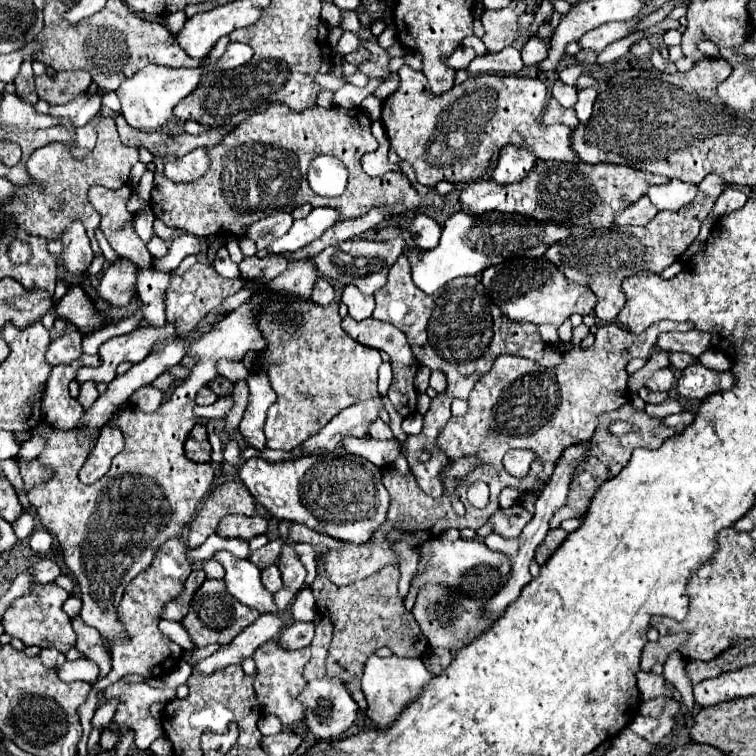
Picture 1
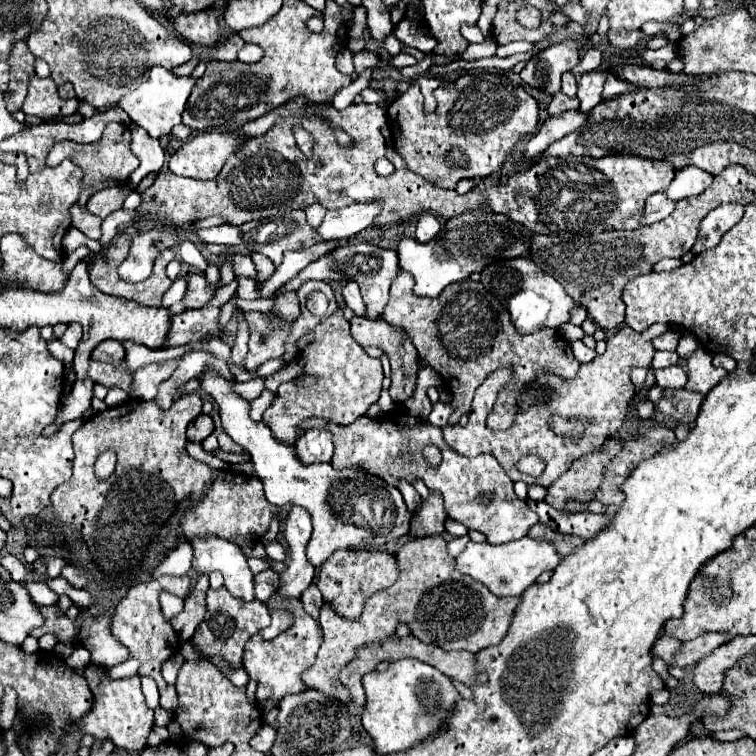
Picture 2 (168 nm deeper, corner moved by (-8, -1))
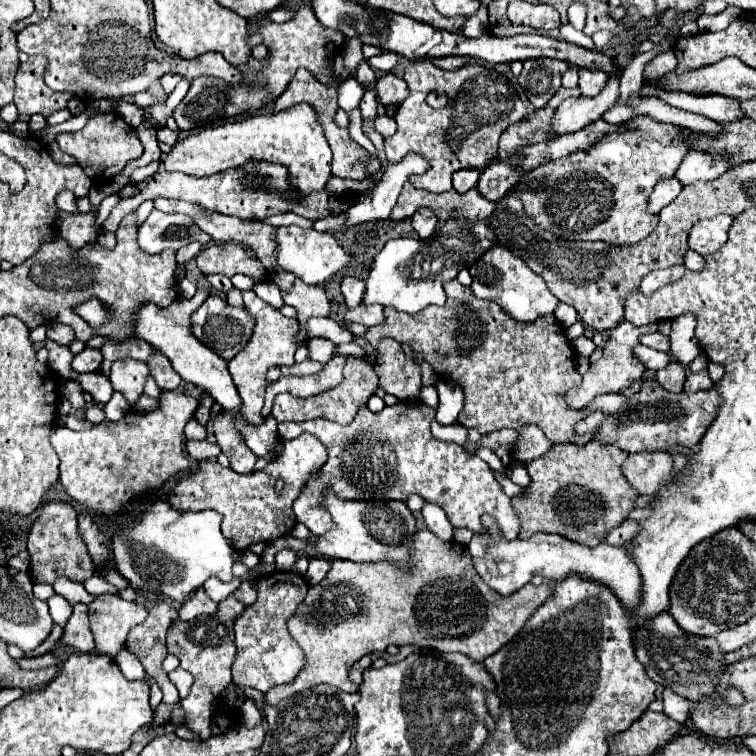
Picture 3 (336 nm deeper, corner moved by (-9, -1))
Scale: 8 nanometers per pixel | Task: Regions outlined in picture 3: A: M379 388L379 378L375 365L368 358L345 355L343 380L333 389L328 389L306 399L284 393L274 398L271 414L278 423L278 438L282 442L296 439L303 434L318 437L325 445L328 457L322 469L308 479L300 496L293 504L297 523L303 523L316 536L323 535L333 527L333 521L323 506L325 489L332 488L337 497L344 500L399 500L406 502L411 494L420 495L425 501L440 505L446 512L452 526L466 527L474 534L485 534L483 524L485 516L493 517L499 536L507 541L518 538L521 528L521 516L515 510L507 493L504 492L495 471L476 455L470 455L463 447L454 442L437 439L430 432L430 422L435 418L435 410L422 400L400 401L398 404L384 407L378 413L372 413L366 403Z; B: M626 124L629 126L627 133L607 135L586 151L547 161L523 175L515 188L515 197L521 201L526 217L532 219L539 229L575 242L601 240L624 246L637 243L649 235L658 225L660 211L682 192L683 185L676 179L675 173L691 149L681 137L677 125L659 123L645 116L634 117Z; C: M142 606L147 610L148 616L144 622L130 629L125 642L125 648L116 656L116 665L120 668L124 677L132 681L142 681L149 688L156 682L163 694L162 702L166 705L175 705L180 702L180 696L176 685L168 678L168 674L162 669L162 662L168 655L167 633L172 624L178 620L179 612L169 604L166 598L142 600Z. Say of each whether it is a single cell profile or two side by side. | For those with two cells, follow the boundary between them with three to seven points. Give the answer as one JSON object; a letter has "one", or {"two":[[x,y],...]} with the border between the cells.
{"A":{"two":[[365,405],[346,424],[324,417],[278,423]]},"B":{"two":[[674,176],[664,177],[649,194],[646,209],[656,216]]},"C":{"two":[[125,648],[139,661],[152,682]]}}

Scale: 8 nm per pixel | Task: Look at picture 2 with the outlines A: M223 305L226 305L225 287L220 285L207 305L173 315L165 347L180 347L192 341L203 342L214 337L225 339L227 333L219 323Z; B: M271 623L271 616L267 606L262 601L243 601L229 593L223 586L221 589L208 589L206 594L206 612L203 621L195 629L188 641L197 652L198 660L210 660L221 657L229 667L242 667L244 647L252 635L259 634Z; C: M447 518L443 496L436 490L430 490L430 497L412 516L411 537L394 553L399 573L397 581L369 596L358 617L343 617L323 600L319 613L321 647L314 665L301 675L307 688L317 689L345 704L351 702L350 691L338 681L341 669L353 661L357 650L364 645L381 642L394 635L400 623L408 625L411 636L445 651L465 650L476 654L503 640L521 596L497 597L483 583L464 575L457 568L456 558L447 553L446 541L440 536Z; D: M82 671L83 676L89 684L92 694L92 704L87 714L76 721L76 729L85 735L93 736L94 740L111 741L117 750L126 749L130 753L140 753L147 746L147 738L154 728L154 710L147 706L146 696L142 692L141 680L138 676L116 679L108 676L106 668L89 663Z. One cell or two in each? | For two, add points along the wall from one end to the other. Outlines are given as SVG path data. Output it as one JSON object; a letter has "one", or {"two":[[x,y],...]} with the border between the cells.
{"A":"one","B":"one","C":{"two":[[439,536],[437,534],[430,534],[411,537]]},"D":"one"}

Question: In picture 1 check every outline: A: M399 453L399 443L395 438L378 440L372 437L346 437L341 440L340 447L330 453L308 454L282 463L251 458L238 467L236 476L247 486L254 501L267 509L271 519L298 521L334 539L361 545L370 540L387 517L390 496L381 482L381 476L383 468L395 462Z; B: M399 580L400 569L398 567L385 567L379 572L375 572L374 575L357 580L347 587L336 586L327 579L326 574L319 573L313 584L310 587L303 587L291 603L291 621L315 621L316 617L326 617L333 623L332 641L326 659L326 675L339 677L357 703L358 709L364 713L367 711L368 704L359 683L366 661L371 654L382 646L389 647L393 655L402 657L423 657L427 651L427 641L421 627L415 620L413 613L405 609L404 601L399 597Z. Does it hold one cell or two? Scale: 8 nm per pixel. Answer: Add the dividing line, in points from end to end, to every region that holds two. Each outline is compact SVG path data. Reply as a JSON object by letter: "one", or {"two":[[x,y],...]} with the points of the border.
{"A":{"two":[[339,448],[360,455],[382,468]]},"B":{"two":[[310,587],[315,602],[318,616]]}}

